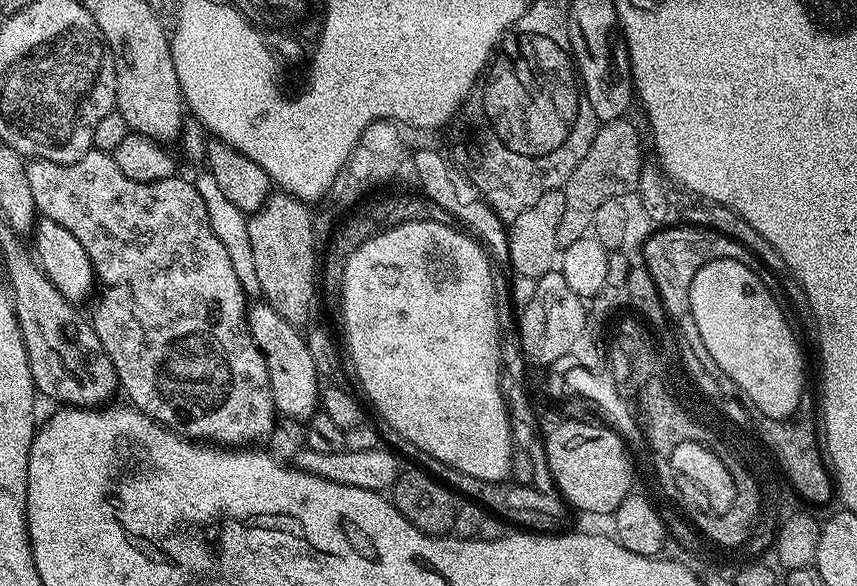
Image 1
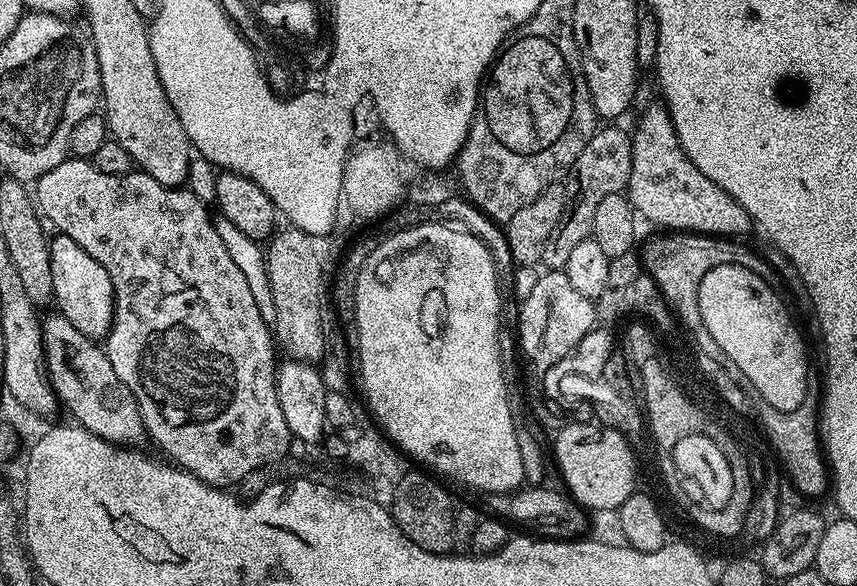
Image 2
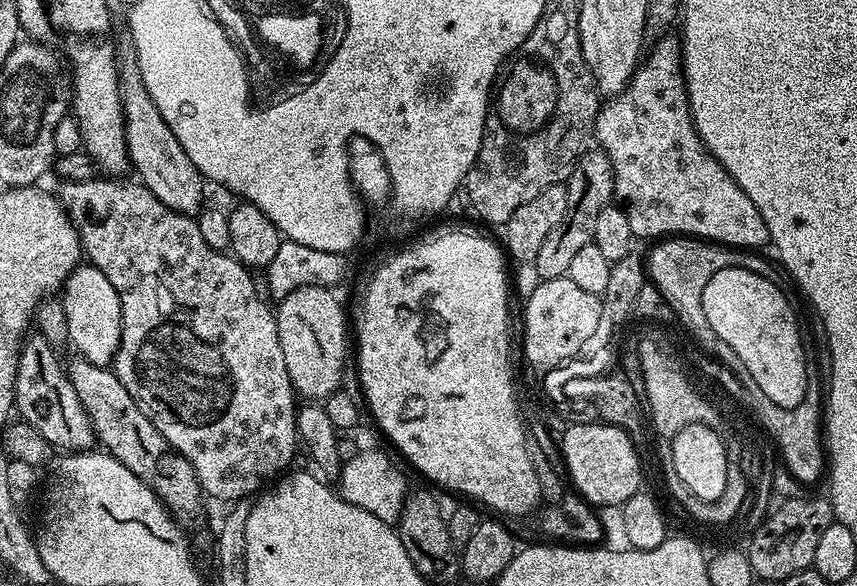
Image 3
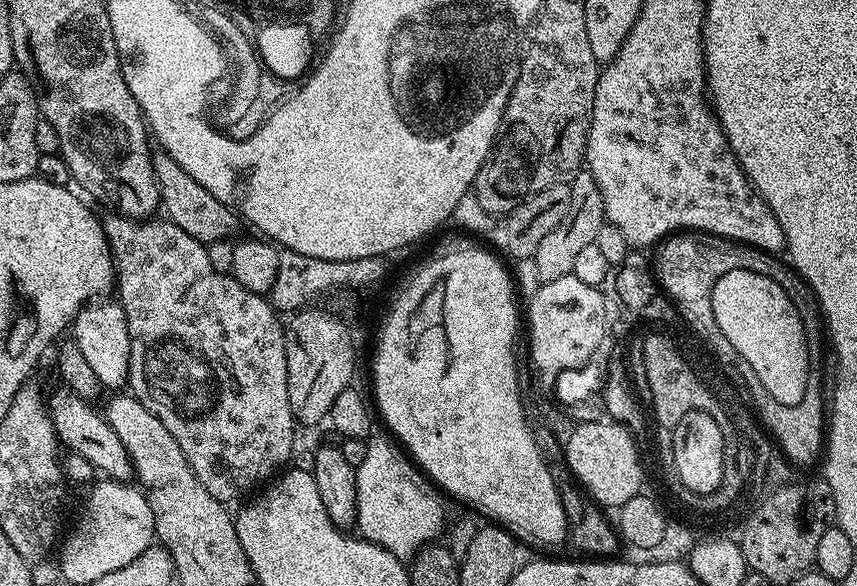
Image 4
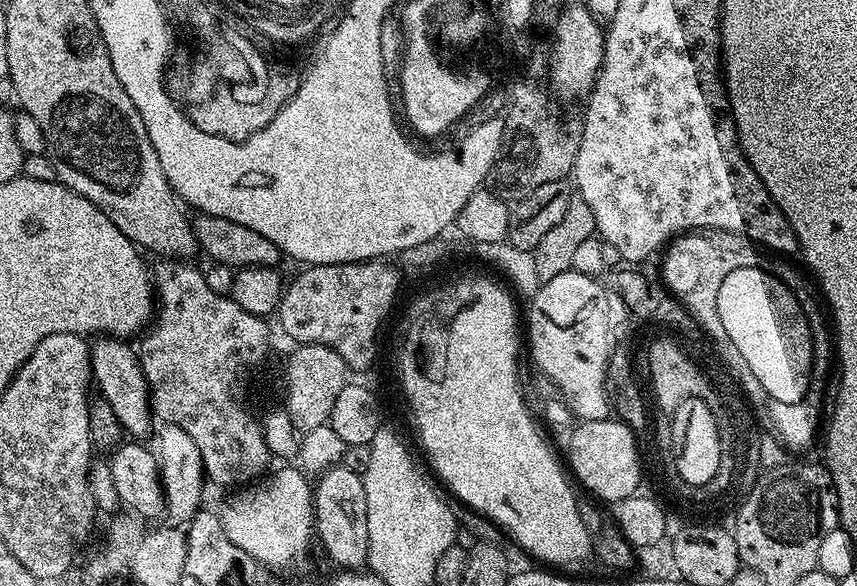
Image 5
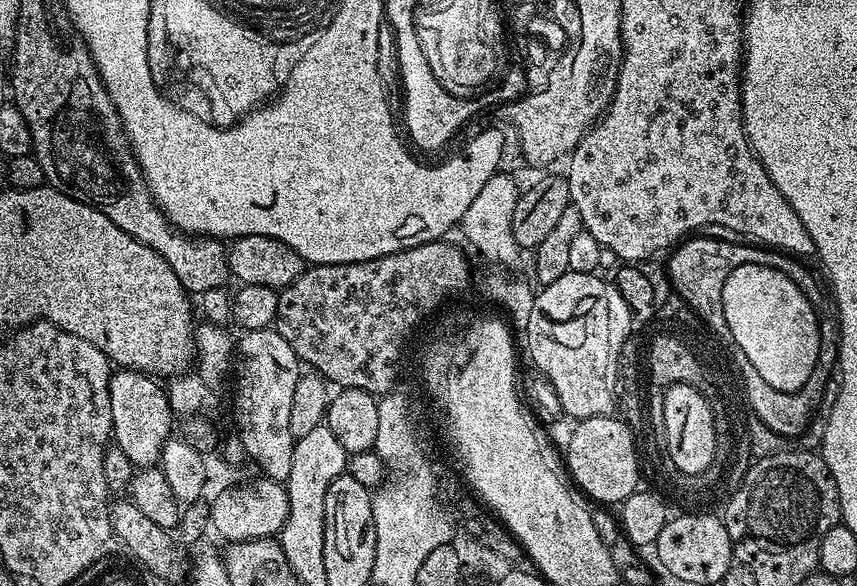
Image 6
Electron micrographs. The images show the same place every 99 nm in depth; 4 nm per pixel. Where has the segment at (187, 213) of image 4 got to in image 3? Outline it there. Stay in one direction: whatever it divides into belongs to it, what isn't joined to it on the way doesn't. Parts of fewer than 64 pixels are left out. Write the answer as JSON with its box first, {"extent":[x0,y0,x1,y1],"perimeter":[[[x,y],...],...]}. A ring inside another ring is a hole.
{"extent":[120,55,206,214],"perimeter":[[[121,55],[120,65],[120,97],[124,103],[124,125],[126,126],[126,146],[131,167],[136,168],[139,183],[158,198],[170,210],[178,210],[189,214],[199,213],[205,199],[204,187],[206,181],[204,175],[190,162],[186,150],[182,150],[182,142],[174,138],[174,130],[166,126],[166,118],[158,114],[158,106],[154,106],[154,98],[146,90],[142,82],[140,67],[135,55]]]}

